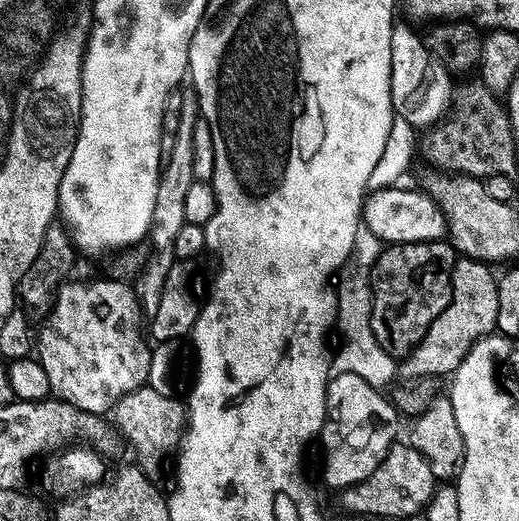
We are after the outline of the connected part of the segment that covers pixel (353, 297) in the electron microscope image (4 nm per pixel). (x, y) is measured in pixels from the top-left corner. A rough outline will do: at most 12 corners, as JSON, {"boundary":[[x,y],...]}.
{"boundary":[[359,229],[336,275],[337,373],[395,382],[396,360],[372,333],[370,273],[384,244]]}

